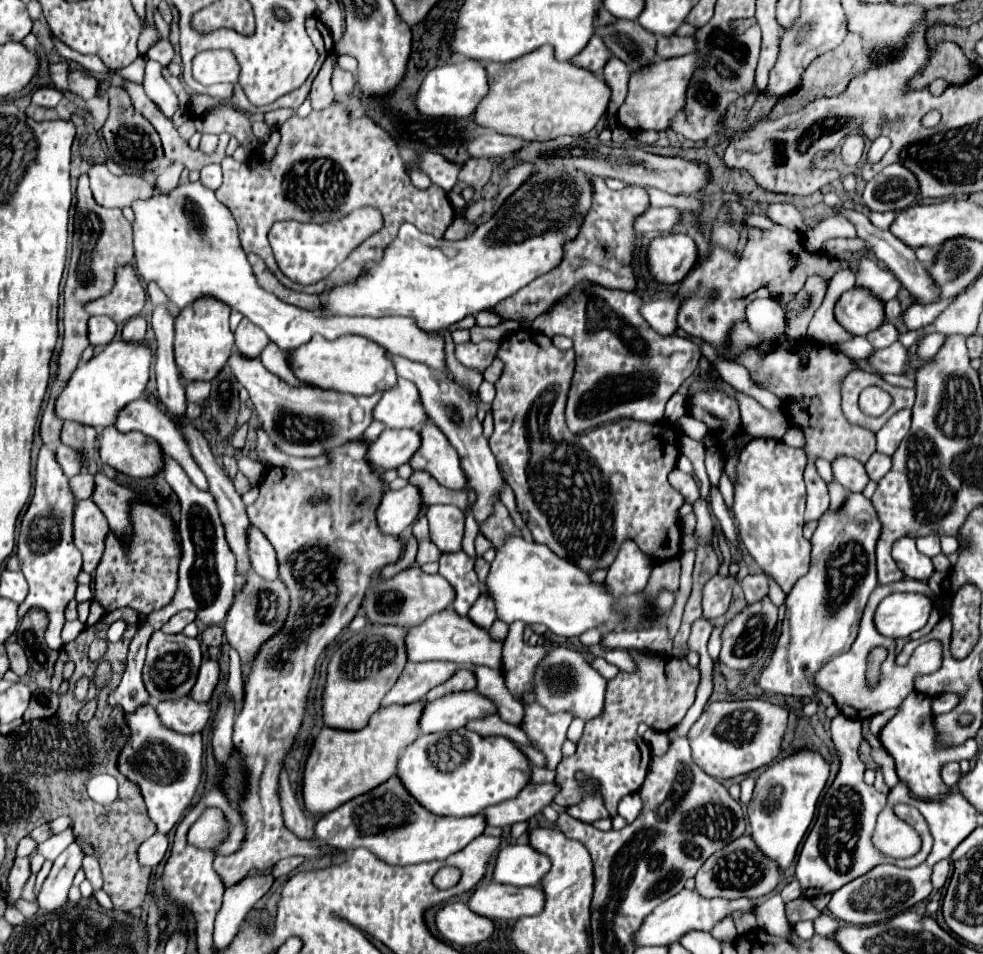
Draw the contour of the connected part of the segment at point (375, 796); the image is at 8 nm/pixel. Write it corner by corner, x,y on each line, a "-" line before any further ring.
392,777
366,795
360,795
316,821
316,837
340,851
368,849
388,865
414,865
424,861
444,861
448,855
464,849
472,839
482,835
486,821
476,817
432,817
422,805
416,805
404,787

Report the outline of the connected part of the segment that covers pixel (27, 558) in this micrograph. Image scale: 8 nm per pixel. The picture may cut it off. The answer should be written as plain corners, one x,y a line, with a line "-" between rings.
42,445
38,463
36,463
36,475
34,475
34,495
28,505
28,511
22,517
22,527
18,535
18,559
20,559
20,571
24,573
30,593
19,605
18,616
23,618
30,607
42,607
46,609
50,617
48,631
45,632
44,643
48,643
51,650
60,650
60,631
64,627
64,609
68,601
74,599
76,587
78,587
78,573
82,571
82,553
74,545
72,535
72,515
76,509
78,499
74,497
68,477
64,475
62,467
56,461
56,453
50,445

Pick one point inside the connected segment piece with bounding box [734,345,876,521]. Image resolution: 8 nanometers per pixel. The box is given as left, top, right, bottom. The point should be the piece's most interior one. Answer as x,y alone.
809,389

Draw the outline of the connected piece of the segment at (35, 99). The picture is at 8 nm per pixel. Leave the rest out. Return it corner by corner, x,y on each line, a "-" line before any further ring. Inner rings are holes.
40,87
32,93
32,103
40,107
56,107
62,99
62,93
54,87

